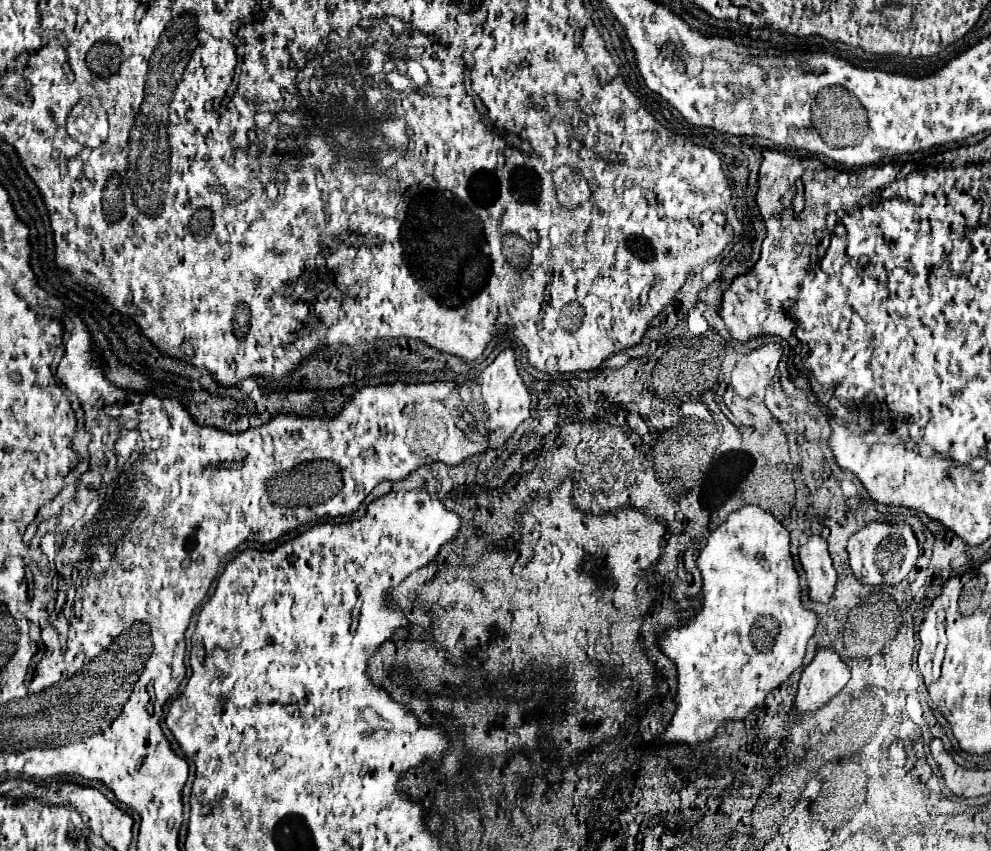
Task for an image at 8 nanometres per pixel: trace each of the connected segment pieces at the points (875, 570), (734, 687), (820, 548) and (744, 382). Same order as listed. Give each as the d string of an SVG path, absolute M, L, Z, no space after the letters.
M872 522L864 526L860 532L856 532L854 536L850 536L848 556L850 556L850 568L862 584L870 584L870 586L900 584L916 564L918 540L910 526Z
M744 506L728 516L708 538L706 548L698 556L698 570L702 572L700 612L680 626L668 626L670 636L656 634L658 648L676 664L676 712L668 728L654 744L688 744L696 746L716 736L716 730L730 720L744 720L764 698L778 688L788 676L802 666L806 644L816 630L816 614L806 610L800 602L798 572L790 554L790 532L766 510L758 506Z
M810 536L808 542L800 546L800 564L808 578L810 600L822 604L830 602L836 590L836 570L822 536Z
M764 344L750 354L738 358L732 372L732 388L738 396L750 398L766 390L770 380L776 376L782 348L778 344Z

